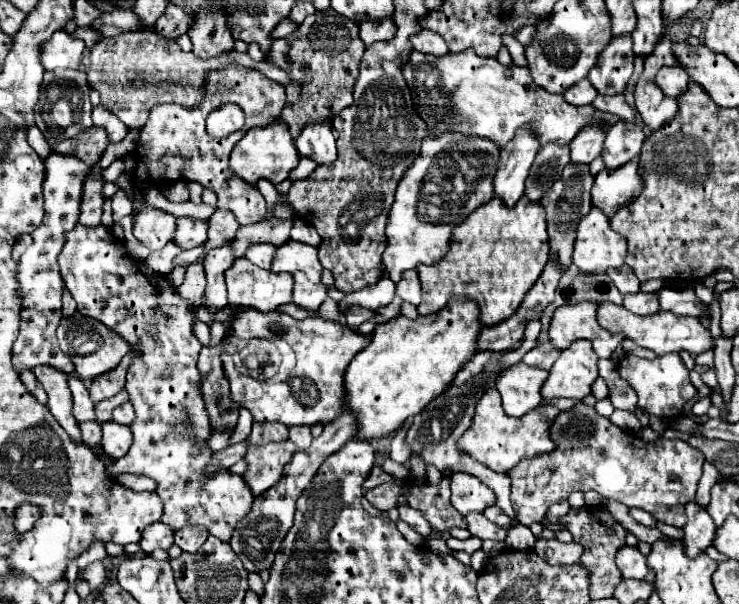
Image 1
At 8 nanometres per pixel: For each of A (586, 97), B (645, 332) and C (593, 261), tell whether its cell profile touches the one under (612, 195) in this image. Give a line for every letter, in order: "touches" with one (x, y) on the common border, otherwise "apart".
A: apart
B: apart
C: touches (601, 211)

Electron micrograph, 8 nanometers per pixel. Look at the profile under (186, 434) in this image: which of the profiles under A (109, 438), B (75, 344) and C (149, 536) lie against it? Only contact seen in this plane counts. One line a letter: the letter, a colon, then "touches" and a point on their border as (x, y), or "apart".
A: touches (129, 446)
B: touches (107, 327)
C: touches (166, 525)

